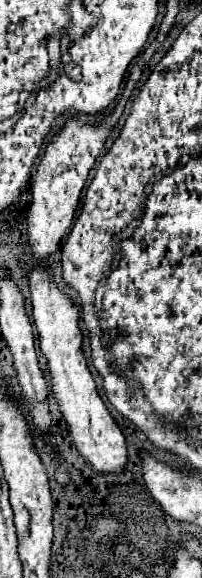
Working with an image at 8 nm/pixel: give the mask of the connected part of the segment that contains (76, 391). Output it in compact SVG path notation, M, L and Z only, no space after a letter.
M34 268L30 274L30 294L34 306L34 322L40 334L40 350L46 358L50 372L50 388L60 406L66 432L70 442L76 446L80 456L90 464L96 474L124 474L128 464L126 438L120 426L110 416L102 398L96 392L96 384L82 356L82 332L78 328L78 306L58 290L52 282L50 272Z

